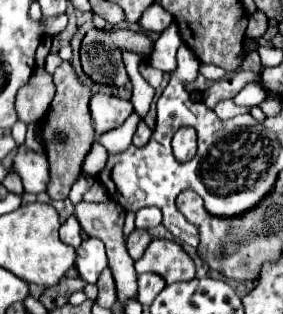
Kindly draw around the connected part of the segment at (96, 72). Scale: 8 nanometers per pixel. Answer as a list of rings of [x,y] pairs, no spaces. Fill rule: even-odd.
[[[92,28],[86,32],[82,46],[80,46],[80,64],[82,70],[98,84],[106,84],[106,86],[126,86],[130,82],[130,76],[126,72],[124,60],[122,60],[122,50],[130,50],[134,54],[138,54],[142,60],[150,58],[154,52],[154,42],[150,40],[150,36],[142,34],[142,32],[134,32],[134,30],[100,30],[100,28]]]

